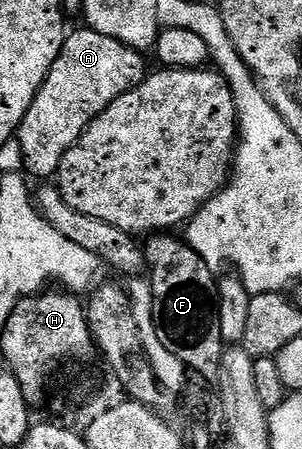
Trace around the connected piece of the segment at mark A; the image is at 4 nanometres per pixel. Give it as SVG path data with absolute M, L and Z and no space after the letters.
M80 26L77 32L69 31L64 37L64 49L20 123L18 139L22 146L23 171L29 177L37 176L37 181L51 181L59 173L62 158L66 158L94 118L149 75L150 67L144 60L147 60L145 53L118 42L118 38L98 34L90 27Z

